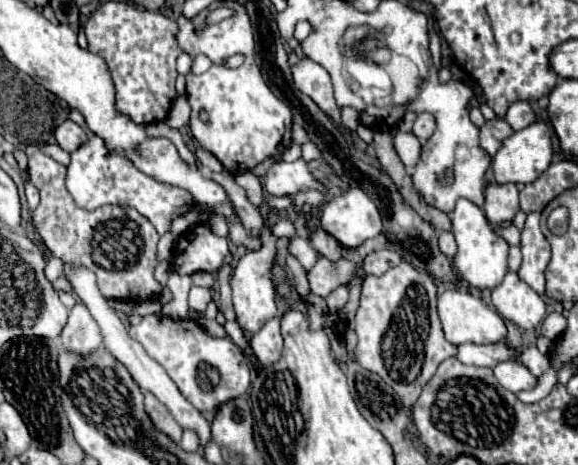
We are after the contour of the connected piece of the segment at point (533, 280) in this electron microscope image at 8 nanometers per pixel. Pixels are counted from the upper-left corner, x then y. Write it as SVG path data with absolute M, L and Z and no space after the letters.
M527 214L525 226L521 230L521 266L517 276L527 282L537 294L545 292L545 268L551 258L551 248L539 228L539 214Z

